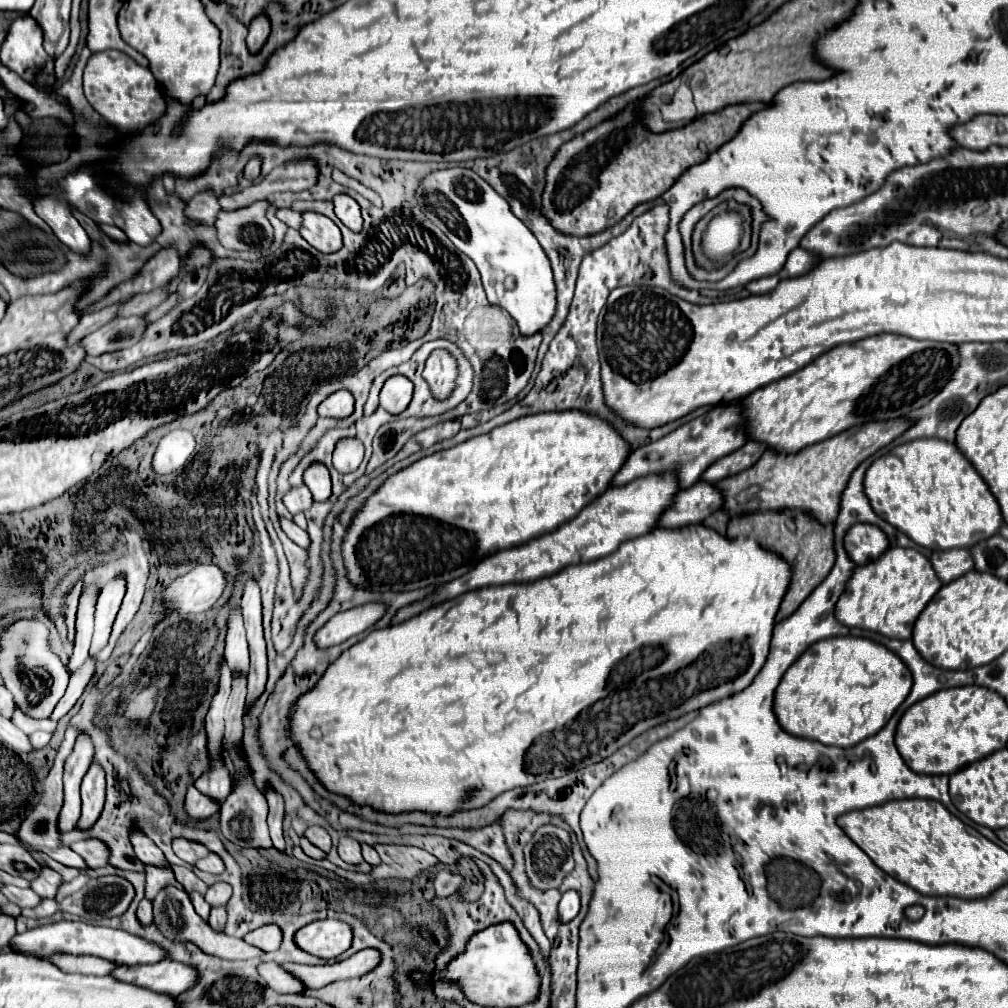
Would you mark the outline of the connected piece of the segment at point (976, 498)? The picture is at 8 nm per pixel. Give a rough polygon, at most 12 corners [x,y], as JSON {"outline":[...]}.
{"outline":[[952,442],[876,458],[864,494],[930,550],[1002,526],[996,498]]}

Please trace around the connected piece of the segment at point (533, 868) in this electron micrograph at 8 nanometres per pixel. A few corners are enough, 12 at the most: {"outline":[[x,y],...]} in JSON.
{"outline":[[542,826],[524,846],[536,890],[574,870],[570,834]]}

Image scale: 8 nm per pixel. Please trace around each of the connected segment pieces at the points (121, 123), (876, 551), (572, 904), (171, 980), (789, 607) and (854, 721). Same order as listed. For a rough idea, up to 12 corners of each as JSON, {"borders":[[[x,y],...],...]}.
{"borders":[[[120,50],[96,52],[84,94],[120,132],[166,110],[148,68]],[[854,524],[844,548],[854,564],[876,560],[890,542],[872,524]],[[564,892],[558,920],[570,922],[580,910],[576,892]],[[180,962],[116,966],[112,978],[176,998],[196,974]],[[800,510],[736,516],[728,538],[786,558],[792,616],[834,566],[832,524]],[[868,638],[812,644],[774,690],[782,730],[850,748],[912,688]]]}

